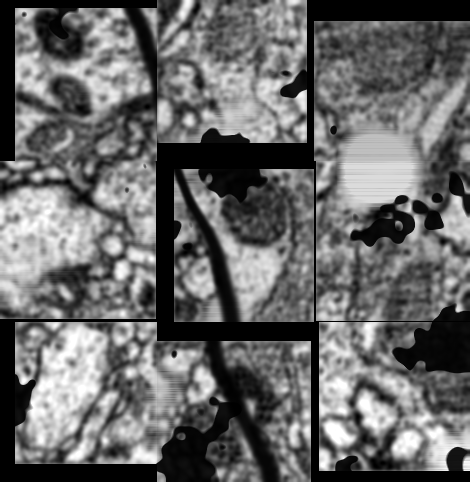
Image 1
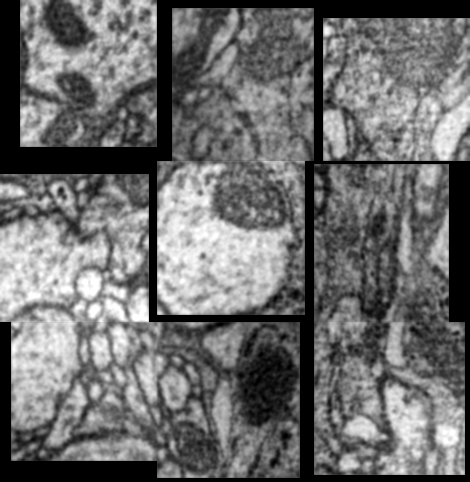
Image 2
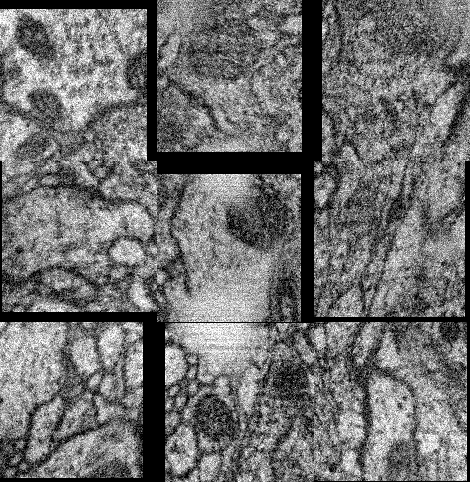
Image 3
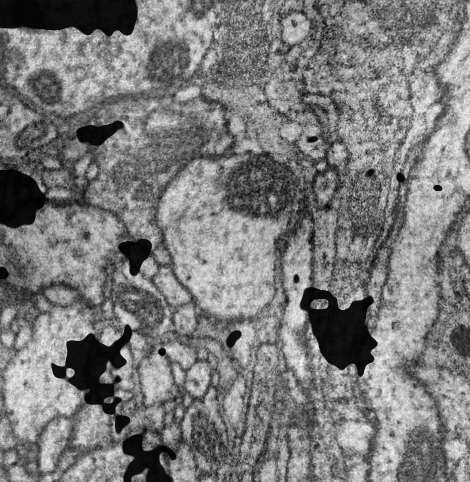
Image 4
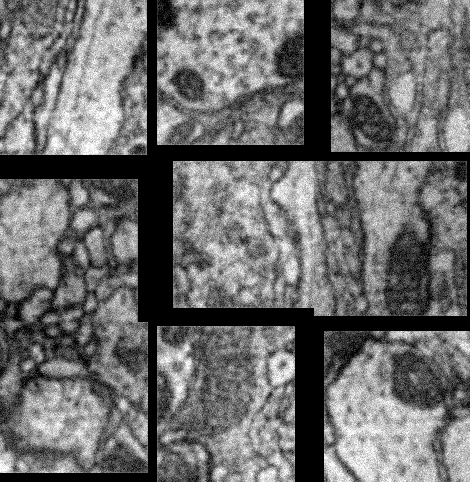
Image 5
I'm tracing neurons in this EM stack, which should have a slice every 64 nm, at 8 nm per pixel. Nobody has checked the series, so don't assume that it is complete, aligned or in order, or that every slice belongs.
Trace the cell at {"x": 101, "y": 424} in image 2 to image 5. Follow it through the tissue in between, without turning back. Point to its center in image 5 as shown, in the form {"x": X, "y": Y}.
{"x": 73, "y": 291}

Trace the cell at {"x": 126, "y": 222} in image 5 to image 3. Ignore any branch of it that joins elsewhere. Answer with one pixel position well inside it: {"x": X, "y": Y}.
{"x": 169, "y": 372}

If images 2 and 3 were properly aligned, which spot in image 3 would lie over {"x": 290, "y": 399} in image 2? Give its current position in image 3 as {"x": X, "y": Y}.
{"x": 313, "y": 398}

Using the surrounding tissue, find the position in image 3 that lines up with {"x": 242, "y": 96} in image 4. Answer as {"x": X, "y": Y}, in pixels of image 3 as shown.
{"x": 220, "y": 91}

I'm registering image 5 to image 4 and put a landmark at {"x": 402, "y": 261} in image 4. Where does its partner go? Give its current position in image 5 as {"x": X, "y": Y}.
{"x": 80, "y": 72}

